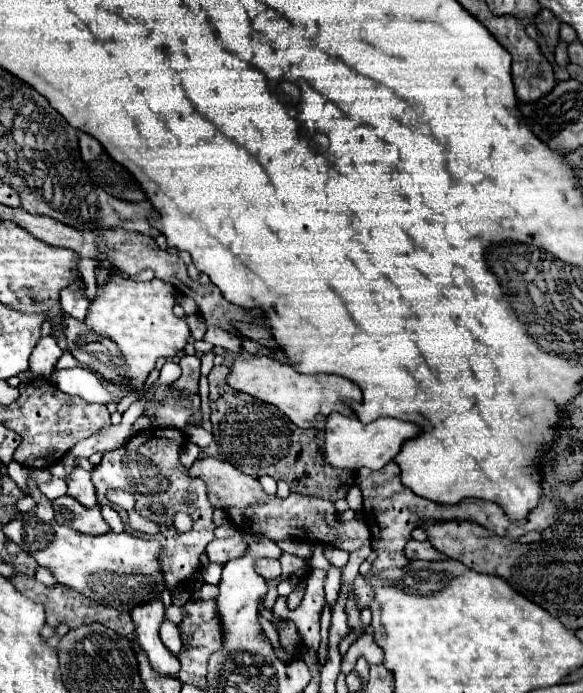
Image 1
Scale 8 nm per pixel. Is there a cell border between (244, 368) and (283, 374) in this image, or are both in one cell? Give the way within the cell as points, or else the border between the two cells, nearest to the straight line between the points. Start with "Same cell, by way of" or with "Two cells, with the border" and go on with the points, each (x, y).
Same cell, by way of (264, 374)

